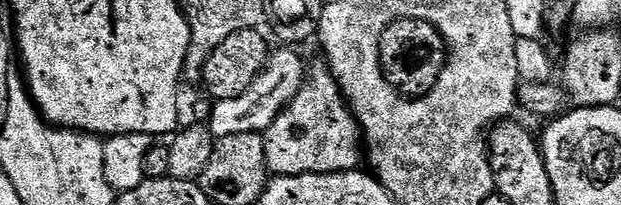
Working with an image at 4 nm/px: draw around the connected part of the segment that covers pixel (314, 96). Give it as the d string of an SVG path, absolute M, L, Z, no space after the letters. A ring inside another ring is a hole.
M310 82L265 131L267 165L276 175L316 174L356 165L361 154L361 127L338 82Z

